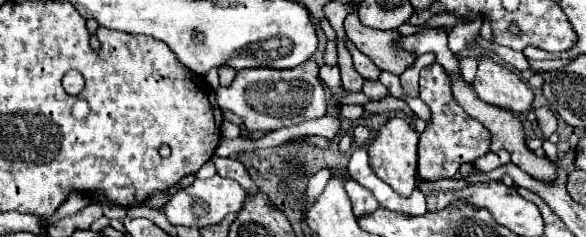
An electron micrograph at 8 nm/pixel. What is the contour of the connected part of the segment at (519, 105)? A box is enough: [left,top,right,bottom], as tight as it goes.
[473,58,533,114]

